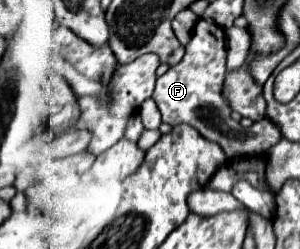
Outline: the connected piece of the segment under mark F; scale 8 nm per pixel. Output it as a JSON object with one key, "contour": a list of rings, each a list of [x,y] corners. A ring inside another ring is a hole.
{"contour":[[[198,21],[194,27],[194,35],[190,39],[190,43],[186,45],[186,55],[182,57],[182,61],[174,67],[170,67],[162,77],[156,79],[156,89],[152,93],[152,99],[156,101],[160,113],[162,113],[162,121],[168,125],[178,125],[178,123],[190,123],[196,125],[196,129],[200,129],[200,133],[204,133],[208,139],[220,143],[220,147],[224,149],[226,157],[240,157],[240,155],[250,155],[250,153],[266,153],[272,145],[276,145],[282,135],[280,129],[276,127],[276,123],[272,123],[268,117],[254,121],[252,127],[244,129],[240,127],[238,121],[234,121],[230,117],[230,109],[224,105],[224,99],[220,97],[222,93],[222,83],[224,83],[224,69],[226,69],[226,35],[224,29],[206,21]]]}

